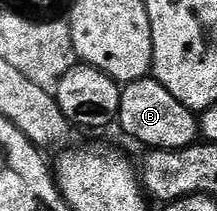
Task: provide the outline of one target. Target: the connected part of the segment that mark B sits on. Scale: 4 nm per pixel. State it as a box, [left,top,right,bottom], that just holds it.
[117,76,199,150]

